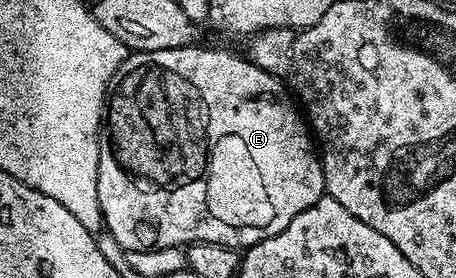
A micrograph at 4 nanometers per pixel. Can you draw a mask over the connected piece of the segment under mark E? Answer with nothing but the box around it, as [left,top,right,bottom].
[98,44,325,252]

